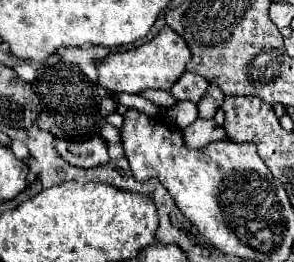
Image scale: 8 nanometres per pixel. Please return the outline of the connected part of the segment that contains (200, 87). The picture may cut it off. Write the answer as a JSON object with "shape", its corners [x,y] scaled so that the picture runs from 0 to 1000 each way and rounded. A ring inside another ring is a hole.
{"shape":[[[629,275],[582,336],[582,359],[595,359],[595,374],[609,374],[609,382],[650,382],[670,397],[690,374],[690,359],[704,359],[704,336],[711,336],[704,298]]]}

